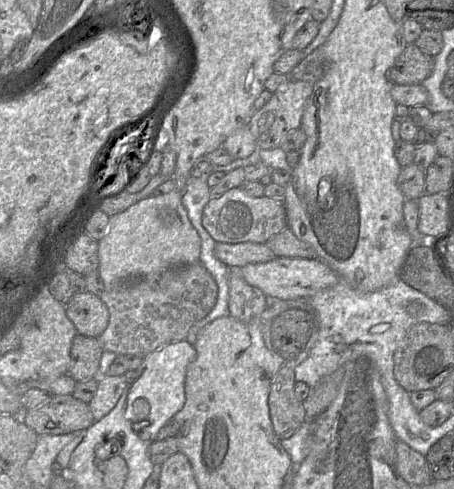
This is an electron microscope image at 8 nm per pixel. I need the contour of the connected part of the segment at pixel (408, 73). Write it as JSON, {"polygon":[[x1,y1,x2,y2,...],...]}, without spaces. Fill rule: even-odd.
{"polygon":[[415,43,407,44,389,71,394,85,416,85,426,80,434,69,434,57,420,50]]}

